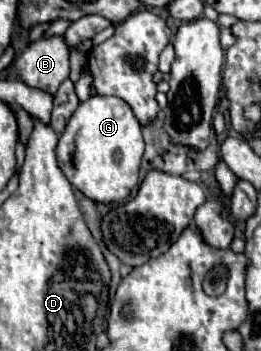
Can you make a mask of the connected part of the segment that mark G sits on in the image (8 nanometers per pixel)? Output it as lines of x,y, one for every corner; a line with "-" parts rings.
89,96
87,102
81,102
79,108
73,112
65,132
59,138
59,144
55,148
57,154
57,164
65,178
75,186
79,192
83,192
89,200
93,202
123,202
131,190
139,184
139,164
143,156
143,136
141,136
141,124
133,116
129,104
125,100
115,98
115,96

